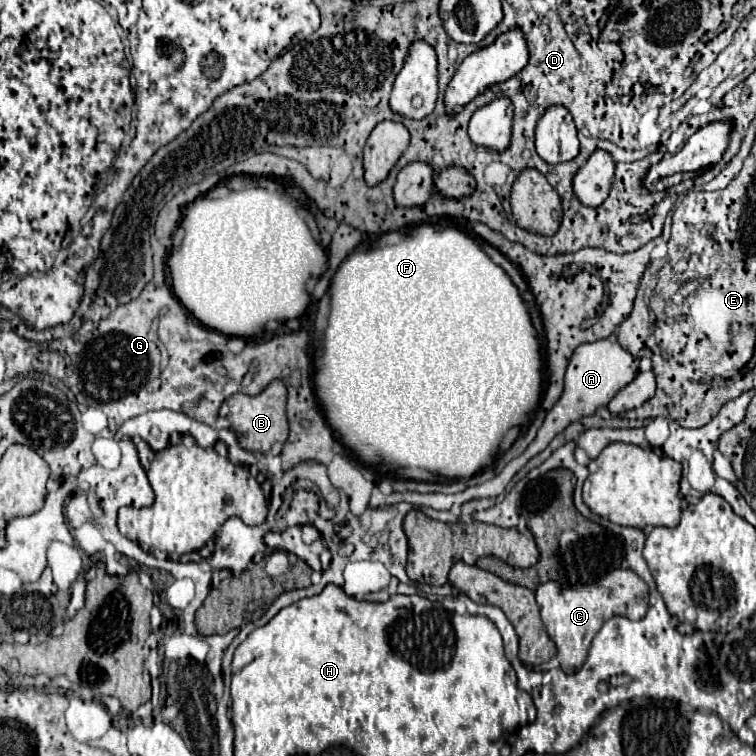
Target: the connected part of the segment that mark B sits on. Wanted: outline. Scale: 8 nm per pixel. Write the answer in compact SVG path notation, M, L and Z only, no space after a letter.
M273 380L261 394L247 396L247 394L233 394L229 400L229 422L231 428L237 434L237 442L241 448L249 452L269 452L275 442L287 440L287 416L285 416L285 404L287 404L287 386L281 380Z

